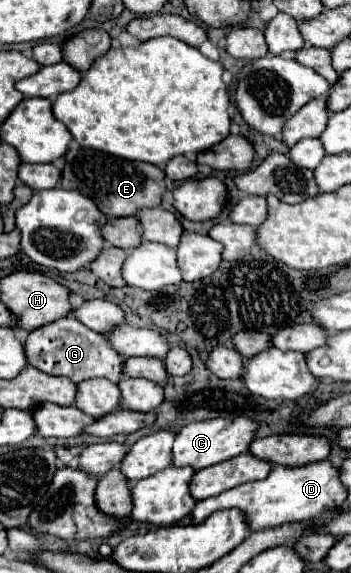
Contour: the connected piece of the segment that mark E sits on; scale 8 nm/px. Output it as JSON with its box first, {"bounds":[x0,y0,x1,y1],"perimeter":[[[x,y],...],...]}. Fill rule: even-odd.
{"bounds":[61,147,167,217],"perimeter":[[[71,147],[65,155],[65,161],[67,165],[63,169],[61,187],[79,189],[87,197],[91,197],[107,217],[127,217],[135,215],[139,209],[159,207],[161,197],[167,191],[165,173],[157,165],[127,161],[83,147]]]}

